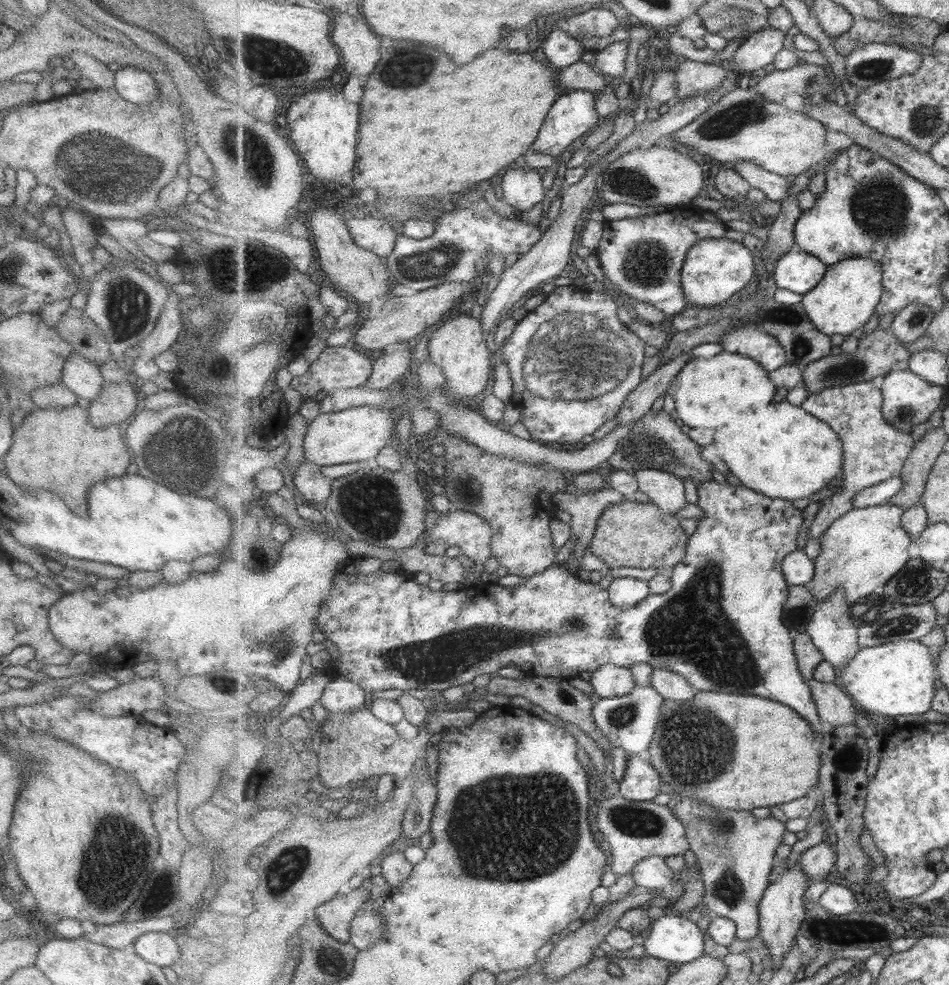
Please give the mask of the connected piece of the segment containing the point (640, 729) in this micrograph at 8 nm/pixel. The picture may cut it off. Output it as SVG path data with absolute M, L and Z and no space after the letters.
M635 686L633 693L617 698L603 698L595 706L593 716L597 728L609 738L613 746L623 749L627 754L639 754L649 750L655 736L659 719L662 718L662 705L665 699L653 686Z

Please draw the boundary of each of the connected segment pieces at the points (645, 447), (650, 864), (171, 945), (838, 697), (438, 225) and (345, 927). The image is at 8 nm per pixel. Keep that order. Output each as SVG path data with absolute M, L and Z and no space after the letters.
M660 411L657 414L647 413L640 423L636 424L621 440L621 446L613 453L608 463L616 470L627 471L629 473L643 469L664 470L677 476L691 479L701 483L713 480L711 478L711 468L713 465L709 460L702 457L702 447L699 446L688 434L683 433L681 426L675 424L675 416L668 412Z
M649 855L639 861L633 870L637 885L652 888L658 896L679 898L683 894L683 884L678 882L679 875L671 870L665 857Z
M148 932L137 937L133 942L134 951L139 958L157 966L177 965L179 947L175 937L169 932Z
M816 679L808 681L820 717L832 726L849 726L861 710L839 683L825 683Z
M465 192L461 194L453 210L446 212L435 221L435 231L427 238L415 239L399 233L395 250L387 257L387 266L390 274L403 287L413 289L416 292L442 286L446 283L459 282L471 283L478 280L479 276L487 270L487 264L495 256L507 256L507 254L520 255L529 252L543 237L539 226L529 226L519 218L503 218L489 206L483 194L479 192Z
M357 888L345 898L333 898L318 906L313 916L317 916L320 925L333 937L349 944L351 921L360 913L361 906L372 899L371 892Z

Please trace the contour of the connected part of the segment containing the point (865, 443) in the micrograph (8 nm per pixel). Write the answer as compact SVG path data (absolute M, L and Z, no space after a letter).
M875 382L829 388L819 394L808 395L800 405L813 416L827 422L844 442L844 469L840 474L842 491L822 501L816 517L811 520L808 538L820 539L831 525L854 509L852 498L871 485L878 485L899 477L916 443L909 432L891 427L883 416L884 394Z

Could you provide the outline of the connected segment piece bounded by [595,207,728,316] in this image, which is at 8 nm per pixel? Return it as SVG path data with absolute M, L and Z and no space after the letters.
M692 208L691 214L685 212L664 212L652 216L639 216L625 220L604 222L604 235L595 252L607 279L617 285L619 291L638 302L646 302L662 310L667 316L685 311L690 302L682 286L682 272L688 252L695 243L703 239L720 239L727 234L728 226L721 222L713 212Z

